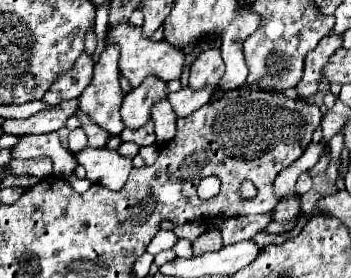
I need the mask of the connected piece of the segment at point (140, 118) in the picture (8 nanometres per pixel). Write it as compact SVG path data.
M156 76L146 78L138 88L124 96L120 116L126 128L140 128L150 120L150 106L152 102L166 98L166 84L160 82Z

